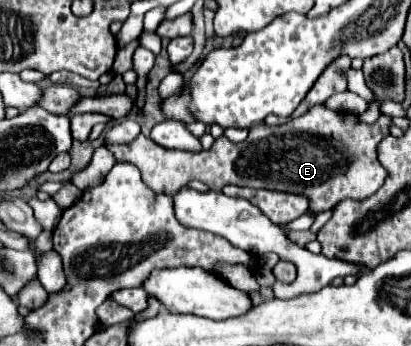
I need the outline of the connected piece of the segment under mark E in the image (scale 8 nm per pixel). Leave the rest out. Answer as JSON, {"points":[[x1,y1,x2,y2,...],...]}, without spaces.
{"points":[[325,105,311,107,305,115,297,119,289,119,283,125,267,127,263,123,253,125,251,133,241,143,231,143,225,135,215,139,213,147,209,151,179,151,179,149,165,149,153,139,139,135,135,143,109,147,117,161,129,161,135,163,141,171,143,183,155,191,155,193,167,193,175,195,183,185,197,179,205,183,209,189,221,191,225,185,239,185,239,187,255,187,255,189,271,189,271,191,283,191,293,195,303,195,309,199,309,213,317,215,321,211,333,209,343,199,367,199,373,195,385,181,387,171,377,159,377,145,389,135,389,127,393,125,391,115,381,115,375,123,367,125,357,115,347,111,333,111]]}

